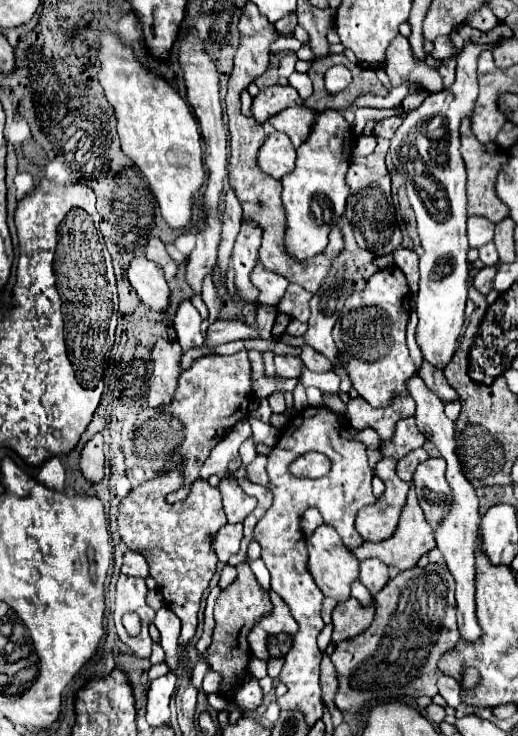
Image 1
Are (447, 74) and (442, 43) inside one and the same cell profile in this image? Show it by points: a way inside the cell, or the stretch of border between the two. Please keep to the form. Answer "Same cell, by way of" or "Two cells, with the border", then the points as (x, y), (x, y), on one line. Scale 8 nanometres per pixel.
Two cells, with the border (442, 61), (446, 58), (451, 58), (453, 55), (456, 55)

